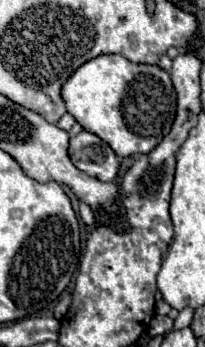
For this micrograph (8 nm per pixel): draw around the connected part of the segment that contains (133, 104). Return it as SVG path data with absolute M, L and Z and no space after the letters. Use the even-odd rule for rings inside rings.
M104 54L82 64L64 82L62 100L66 104L66 110L76 118L76 122L84 130L100 136L116 152L116 156L122 156L122 158L150 152L170 132L170 126L176 116L176 92L174 92L170 74L158 66L134 64L120 54Z

